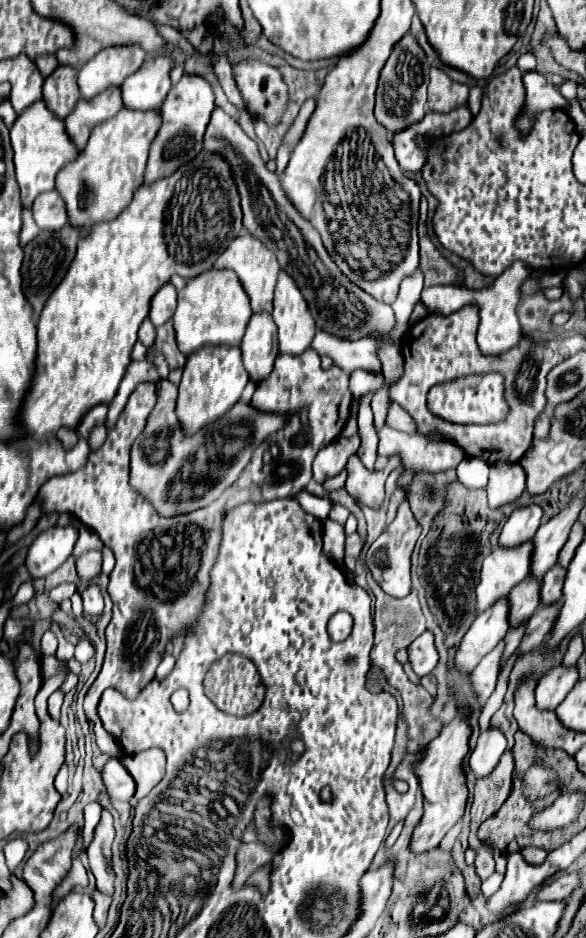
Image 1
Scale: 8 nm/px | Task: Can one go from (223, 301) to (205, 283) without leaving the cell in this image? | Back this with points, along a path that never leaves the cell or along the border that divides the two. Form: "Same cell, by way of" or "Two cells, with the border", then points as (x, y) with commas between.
Same cell, by way of (224, 289)

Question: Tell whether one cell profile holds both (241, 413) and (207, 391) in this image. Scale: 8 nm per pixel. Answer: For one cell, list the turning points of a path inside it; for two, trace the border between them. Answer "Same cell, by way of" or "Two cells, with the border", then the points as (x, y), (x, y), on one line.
Two cells, with the border (195, 431), (204, 429), (208, 424), (212, 424), (212, 422), (220, 419), (228, 410), (231, 410), (242, 400)

